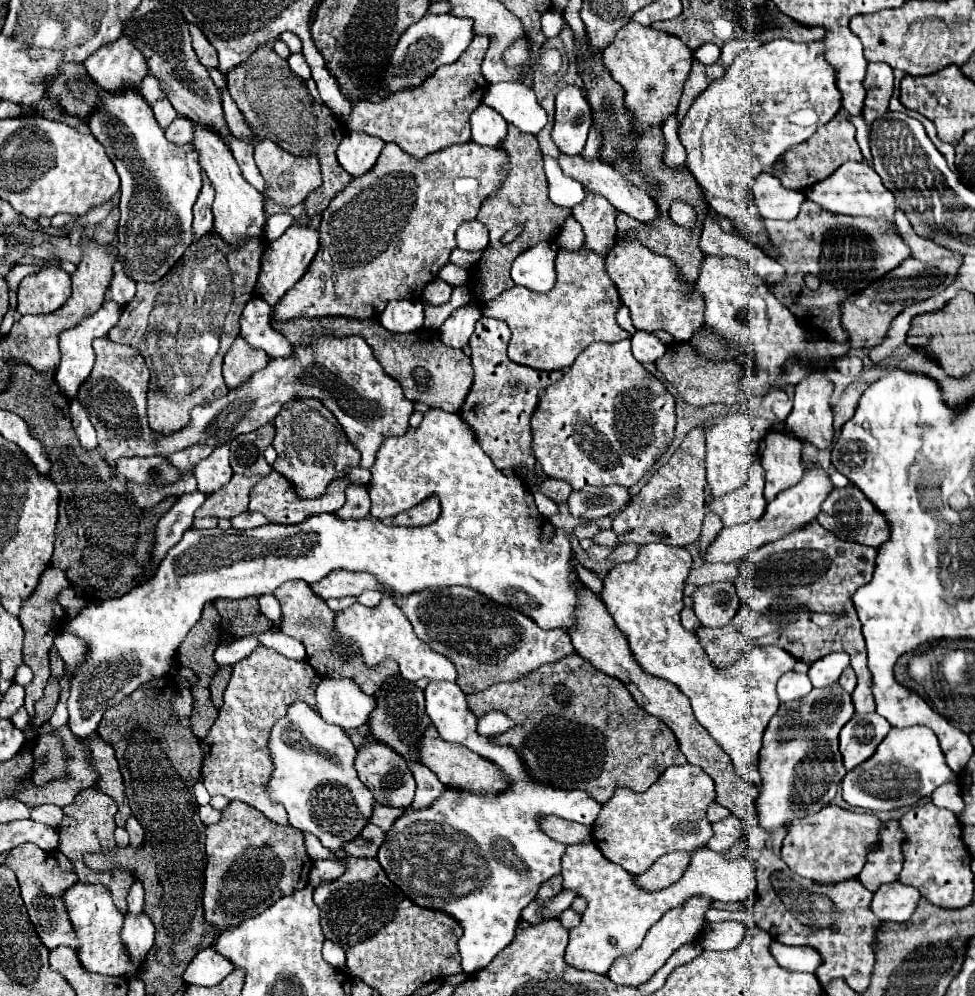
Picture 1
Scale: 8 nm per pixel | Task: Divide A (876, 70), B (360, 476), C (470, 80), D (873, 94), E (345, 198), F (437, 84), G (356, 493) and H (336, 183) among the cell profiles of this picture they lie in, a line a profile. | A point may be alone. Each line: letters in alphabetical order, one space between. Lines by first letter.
A D
B
C F
E
G
H

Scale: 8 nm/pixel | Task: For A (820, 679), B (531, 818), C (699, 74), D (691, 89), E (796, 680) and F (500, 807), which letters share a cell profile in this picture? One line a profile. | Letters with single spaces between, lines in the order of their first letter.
A
B F
C D
E

